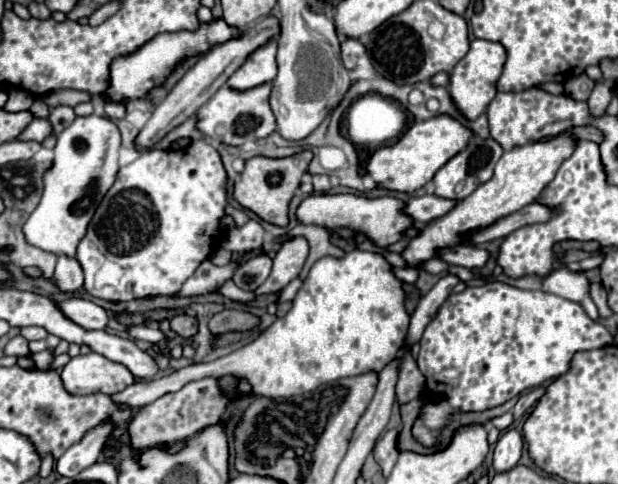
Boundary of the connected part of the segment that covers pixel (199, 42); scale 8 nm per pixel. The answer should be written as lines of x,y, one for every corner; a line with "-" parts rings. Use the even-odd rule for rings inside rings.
212,19
210,23
200,23
196,31
176,31
176,33
160,33
148,43
144,43
140,49
136,49
132,55
122,55
120,59
112,61
110,73
108,73
108,91
100,97
102,103
124,103
132,99
144,99
148,97
156,87
162,87
166,79
188,59
206,55
216,43
226,43
228,39
236,39
236,35
242,35
244,31
240,27
232,27
220,19

